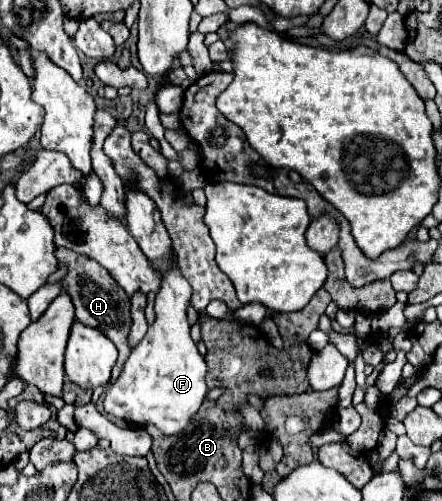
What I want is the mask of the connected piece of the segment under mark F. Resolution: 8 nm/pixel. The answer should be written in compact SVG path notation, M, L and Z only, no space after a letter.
M170 263L170 269L162 275L162 283L156 293L154 323L148 327L144 339L132 349L120 377L110 383L104 393L102 405L108 415L114 415L128 425L156 425L164 435L176 435L188 427L208 393L204 381L206 361L190 337L190 323L186 317L190 297L190 283L182 275L180 267Z

